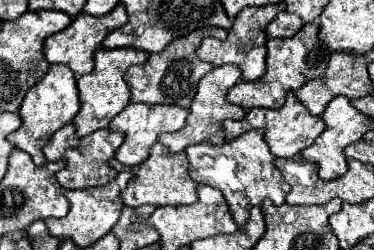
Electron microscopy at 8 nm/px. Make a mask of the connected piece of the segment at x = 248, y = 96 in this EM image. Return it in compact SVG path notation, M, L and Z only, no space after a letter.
M315 23L303 25L297 31L297 35L289 39L267 39L267 73L259 81L249 81L249 83L241 81L235 87L231 87L227 93L227 101L243 109L251 109L251 107L279 109L285 103L287 91L299 89L307 81L325 75L327 59L329 55L325 53L325 49L321 49Z

